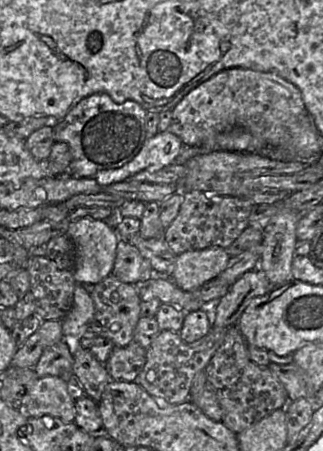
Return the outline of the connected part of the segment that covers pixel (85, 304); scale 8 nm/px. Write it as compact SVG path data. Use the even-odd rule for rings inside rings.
M76 283L72 309L61 321L64 336L76 336L89 325L95 312L94 302L81 283Z

